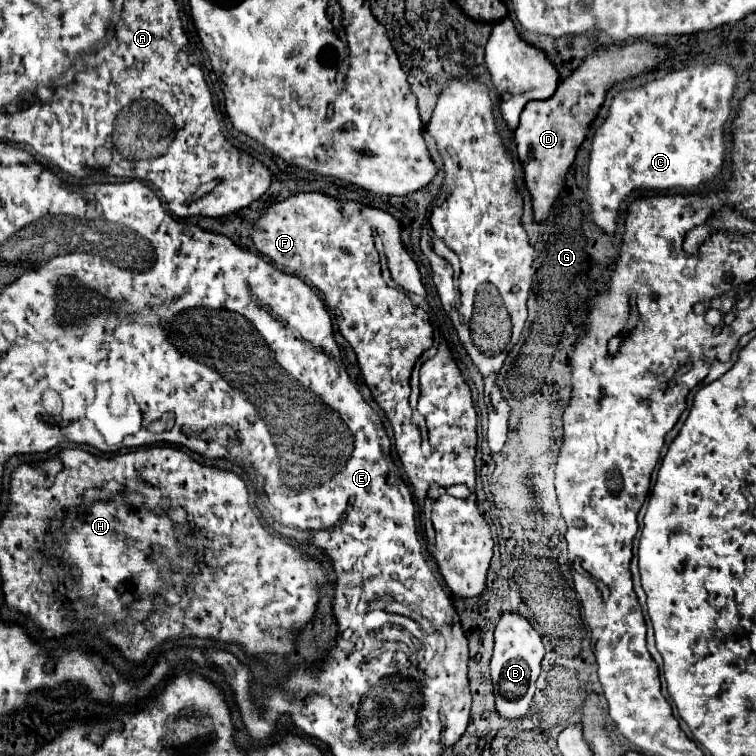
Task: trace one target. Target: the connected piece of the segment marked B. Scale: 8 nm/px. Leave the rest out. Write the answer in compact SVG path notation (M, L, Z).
M510 612L502 614L494 630L494 654L490 660L496 712L500 714L500 718L508 722L518 722L528 714L536 690L536 678L540 674L542 658L544 658L544 644L540 634L530 626L530 622L518 614L510 614Z

